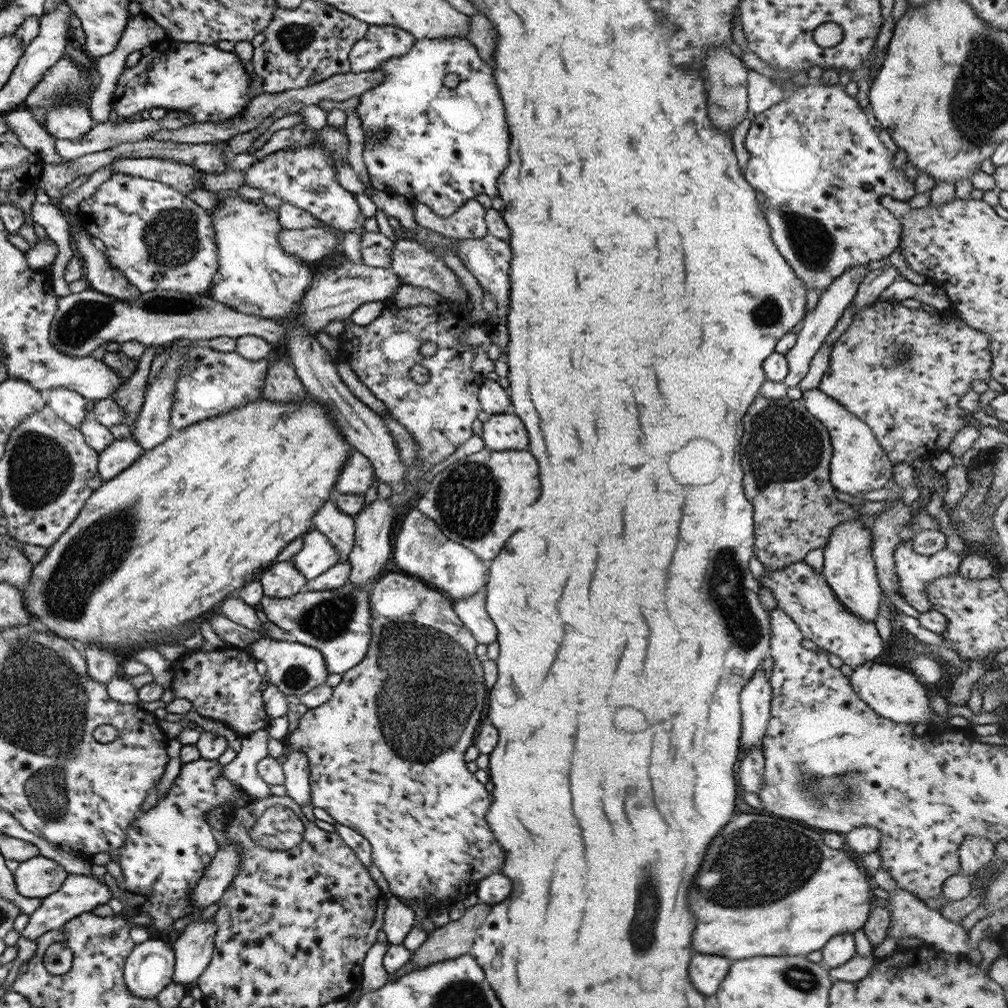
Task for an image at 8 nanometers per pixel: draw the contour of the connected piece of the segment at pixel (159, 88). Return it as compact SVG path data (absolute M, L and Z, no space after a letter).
M161 39L148 55L121 71L111 95L113 112L124 120L151 108L181 110L195 122L223 122L245 112L247 102L255 96L249 90L252 74L233 51L222 51L214 44Z

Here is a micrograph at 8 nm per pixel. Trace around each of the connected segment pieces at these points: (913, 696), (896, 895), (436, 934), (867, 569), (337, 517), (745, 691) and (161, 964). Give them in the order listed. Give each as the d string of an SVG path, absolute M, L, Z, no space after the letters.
M882 661L865 662L851 667L852 673L848 676L853 692L868 708L881 719L905 725L925 724L931 722L932 712L929 707L929 691L924 684L907 670L893 666L892 663Z
M881 867L877 871L871 872L870 880L889 892L889 930L885 938L893 937L895 942L901 936L920 938L926 946L933 946L935 949L943 952L959 954L965 957L969 952L969 938L968 931L963 929L959 923L953 923L941 915L940 911L931 910L927 908L921 900L915 895L900 889L891 875Z
M478 900L473 906L465 908L458 920L436 927L409 957L413 971L469 952L475 937L474 931L485 919L489 908L489 904Z
M865 516L853 518L851 522L841 522L833 528L827 538L827 544L822 548L821 577L829 590L833 592L835 600L853 616L873 622L875 616L882 612L882 590L876 579L876 570L871 556L872 532L865 524Z
M332 499L323 503L311 518L314 530L318 530L327 538L327 542L337 550L337 562L345 562L353 546L353 518L335 508Z
M760 663L739 693L740 750L762 749L770 716L770 698L768 673Z
M159 939L134 944L125 957L122 980L129 993L137 997L154 997L172 983L174 954Z

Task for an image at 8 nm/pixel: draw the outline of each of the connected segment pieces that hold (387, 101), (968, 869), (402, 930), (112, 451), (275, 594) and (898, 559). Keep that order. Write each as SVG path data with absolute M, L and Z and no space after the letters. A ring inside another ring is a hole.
M447 36L433 39L416 39L413 42L413 46L403 56L389 58L389 60L385 60L383 64L379 64L375 69L381 69L384 72L383 80L375 87L360 94L358 96L358 104L354 108L358 114L364 137L369 137L375 131L381 131L385 135L381 142L375 142L375 144L364 142L361 158L365 165L365 170L367 170L371 187L385 192L385 194L396 196L412 206L417 203L425 204L437 216L442 217L452 215L466 200L475 198L477 194L485 194L485 196L495 198L497 196L497 178L499 178L499 174L505 170L505 166L509 162L509 130L507 130L503 103L501 102L497 85L495 85L491 64L487 64L479 58L473 44L470 44L467 39L447 38ZM449 72L457 74L459 78L458 84L454 88L447 88L442 82L443 77Z
M969 836L958 849L958 860L960 864L959 873L970 877L977 870L985 868L993 858L994 846L982 836Z
M390 892L384 894L383 899L385 899L385 910L380 930L385 933L387 943L400 944L415 924L413 911L400 903Z
M133 438L114 439L107 448L98 452L97 472L101 482L111 480L125 470L143 450Z
M292 560L273 563L260 576L263 596L269 598L289 598L304 588L305 578L297 572Z
M911 540L901 542L893 551L893 566L895 566L895 574L897 574L897 582L899 582L899 595L911 608L915 608L917 612L925 612L933 609L933 604L925 598L925 587L929 581L943 577L943 575L958 574L958 566L961 562L960 556L943 547L937 552L929 555L919 554L913 551Z

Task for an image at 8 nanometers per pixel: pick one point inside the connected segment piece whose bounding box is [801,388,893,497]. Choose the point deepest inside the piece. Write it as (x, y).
(857, 464)

